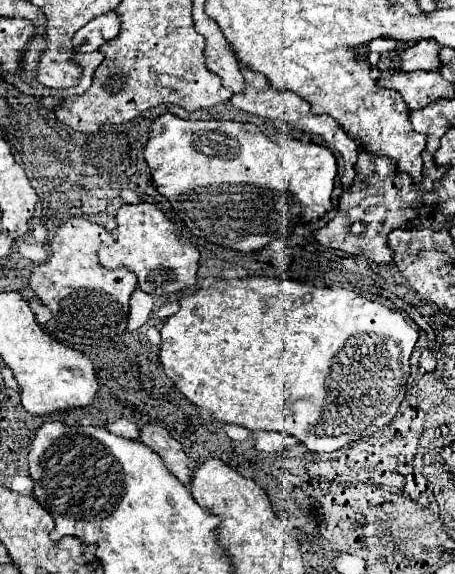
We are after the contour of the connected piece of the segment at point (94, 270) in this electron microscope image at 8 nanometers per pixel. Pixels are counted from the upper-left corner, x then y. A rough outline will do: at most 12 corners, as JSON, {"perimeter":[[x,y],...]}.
{"perimeter":[[74,217],[30,277],[48,333],[90,359],[128,333],[136,275]]}

